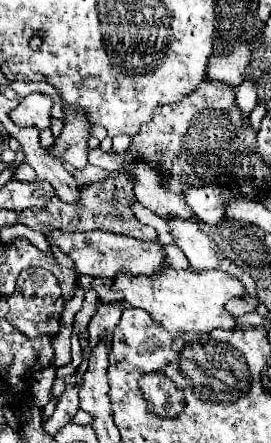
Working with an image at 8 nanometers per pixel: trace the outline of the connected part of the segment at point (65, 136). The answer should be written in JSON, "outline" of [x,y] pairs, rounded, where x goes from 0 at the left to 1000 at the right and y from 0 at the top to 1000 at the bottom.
{"outline":[[[255,239],[255,248],[232,248],[240,262],[240,289],[225,307],[203,316],[196,352],[210,352],[232,366],[255,366],[269,379],[314,379],[321,375],[321,316],[336,307],[336,275],[284,248],[284,239]]]}

